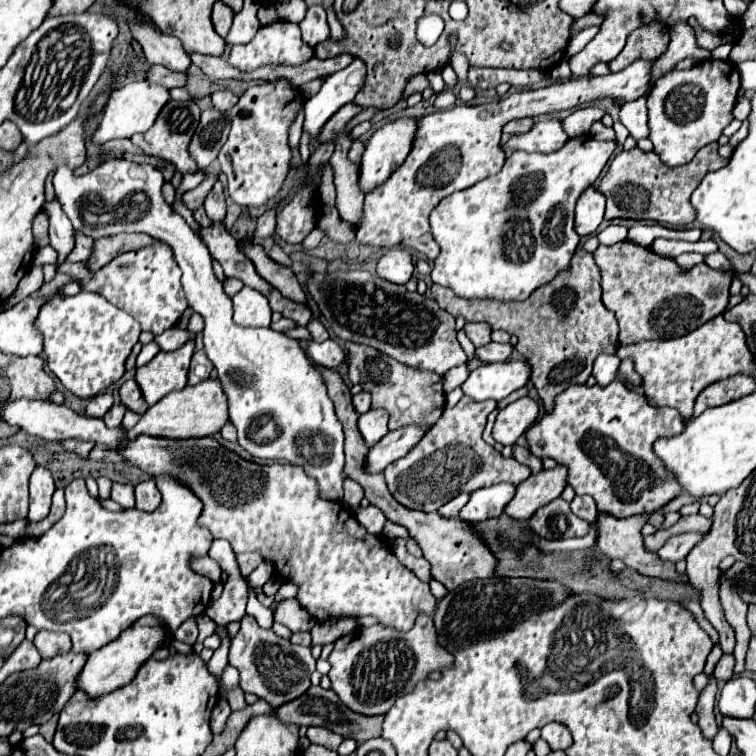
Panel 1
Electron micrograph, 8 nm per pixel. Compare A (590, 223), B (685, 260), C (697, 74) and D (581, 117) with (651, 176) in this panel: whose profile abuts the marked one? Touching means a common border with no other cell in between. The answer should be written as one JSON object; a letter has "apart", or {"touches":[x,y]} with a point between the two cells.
{"A":{"touches":[605,201]},"B":"apart","C":{"touches":[683,163]},"D":"apart"}

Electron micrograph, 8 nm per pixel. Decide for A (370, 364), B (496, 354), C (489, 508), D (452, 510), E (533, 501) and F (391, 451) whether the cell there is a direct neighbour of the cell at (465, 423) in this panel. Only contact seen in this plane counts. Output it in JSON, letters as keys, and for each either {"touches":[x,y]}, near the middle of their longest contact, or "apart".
{"A":{"touches":[438,418]},"B":"apart","C":{"touches":[493,485]},"D":{"touches":[452,498]},"E":{"touches":[524,480]},"F":{"touches":[407,451]}}

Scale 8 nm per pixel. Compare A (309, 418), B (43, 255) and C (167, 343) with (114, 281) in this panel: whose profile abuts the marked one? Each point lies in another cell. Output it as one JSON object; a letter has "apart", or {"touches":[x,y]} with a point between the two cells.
{"A":{"touches":[179,269]},"B":"apart","C":{"touches":[166,330]}}

